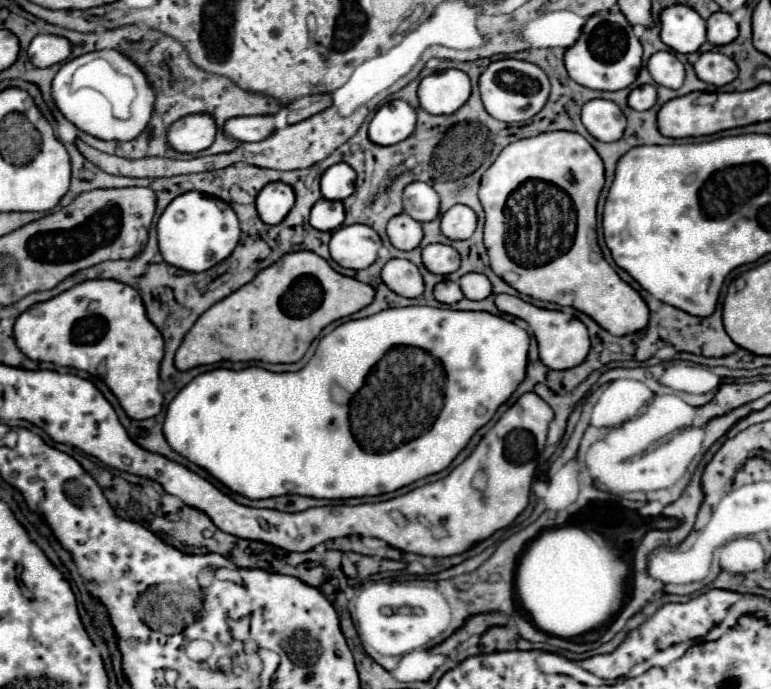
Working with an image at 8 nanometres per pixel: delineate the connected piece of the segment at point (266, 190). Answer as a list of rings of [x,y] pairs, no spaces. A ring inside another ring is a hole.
[[[269,182],[267,186],[261,188],[255,204],[257,204],[259,218],[265,224],[273,226],[273,224],[279,224],[293,208],[295,192],[285,182]]]

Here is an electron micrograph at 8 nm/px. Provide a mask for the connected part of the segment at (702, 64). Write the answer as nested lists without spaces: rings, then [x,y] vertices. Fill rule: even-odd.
[[[703,52],[693,68],[697,78],[715,86],[725,86],[737,76],[737,64],[721,52]]]

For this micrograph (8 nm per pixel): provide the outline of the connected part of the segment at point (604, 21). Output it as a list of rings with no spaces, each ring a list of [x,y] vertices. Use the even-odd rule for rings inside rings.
[[[597,12],[581,28],[577,42],[565,50],[565,68],[581,86],[593,90],[621,90],[635,82],[641,68],[641,54],[641,42],[621,12]]]

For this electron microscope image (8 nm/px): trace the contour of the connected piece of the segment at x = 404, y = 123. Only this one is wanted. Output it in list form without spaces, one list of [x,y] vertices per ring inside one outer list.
[[[387,102],[375,112],[373,120],[369,122],[369,138],[381,146],[397,144],[415,130],[415,118],[417,114],[407,102]]]

